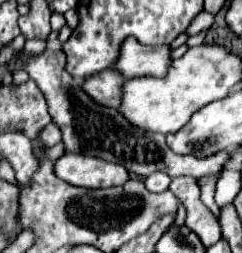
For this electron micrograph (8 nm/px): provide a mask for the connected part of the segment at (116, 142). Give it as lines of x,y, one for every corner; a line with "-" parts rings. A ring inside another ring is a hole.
46,47
46,51
40,57
30,59
26,63
26,71
30,73
30,77
38,83
40,91
44,93
48,107
50,107
50,115
62,131
62,141
66,145
66,151
84,153
84,155
100,157
104,161
120,163
128,167
128,171
140,177
148,177
150,173
160,171
160,169
168,173
170,177
190,175
196,179
204,175
218,175
222,171
226,163
226,153
220,151
204,159
198,159
192,155
176,155
172,153
172,149
168,149
160,133
144,133
142,129
132,129
132,125
128,125
128,121
120,117
118,109
104,109
102,105
94,105
94,101
86,97
84,91
80,89
80,81
76,85
72,75
68,75
68,71
64,69
66,59
62,55
64,53
60,49

